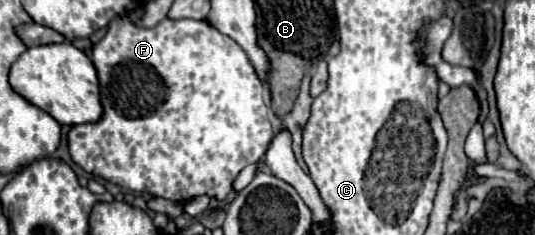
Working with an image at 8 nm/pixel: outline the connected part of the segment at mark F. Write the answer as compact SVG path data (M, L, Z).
M117 17L109 23L105 37L93 47L93 65L99 73L105 115L97 123L73 125L69 131L69 153L87 173L175 203L197 195L223 201L237 173L263 159L273 137L271 111L263 97L265 87L247 53L207 21L163 19L153 29L139 29L129 17Z

